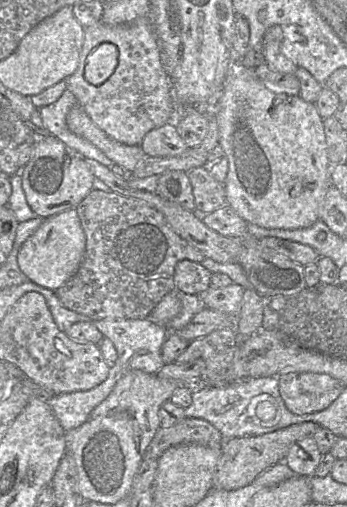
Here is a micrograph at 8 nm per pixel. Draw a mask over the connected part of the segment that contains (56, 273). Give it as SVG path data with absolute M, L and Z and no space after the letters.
M76 208L43 219L41 226L21 246L17 261L29 281L56 292L79 269L86 249L86 237Z

